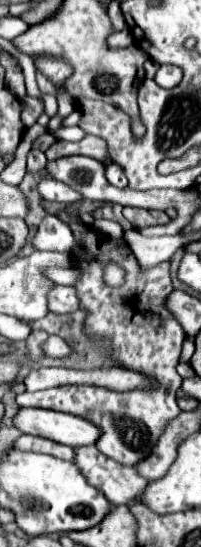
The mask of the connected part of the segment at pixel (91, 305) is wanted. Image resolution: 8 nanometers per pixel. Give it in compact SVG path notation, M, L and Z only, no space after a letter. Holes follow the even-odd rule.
M58 211L56 217L70 225L76 239L72 259L74 269L80 271L80 277L76 279L74 289L80 301L80 309L86 311L84 333L90 335L96 343L108 343L112 359L120 367L150 379L152 387L116 393L94 385L62 385L36 393L24 391L16 395L16 403L20 407L42 407L72 413L92 421L92 425L100 429L100 437L96 441L98 451L120 461L122 465L134 467L152 451L166 423L180 413L176 405L176 391L182 385L182 377L176 373L176 365L184 341L184 331L180 325L176 325L176 321L172 321L172 315L162 309L164 297L172 291L170 261L142 269L138 259L120 247L118 239L112 239L94 227L80 223L68 211ZM110 263L116 263L126 271L122 287L110 287L104 283L104 267Z

